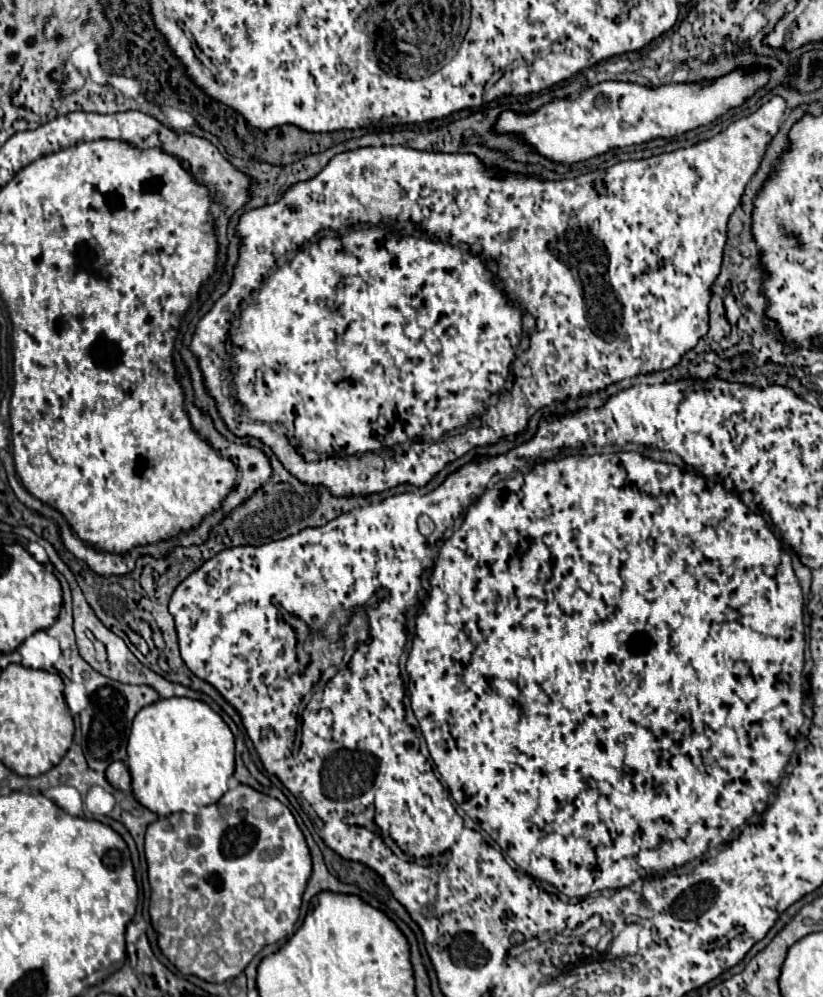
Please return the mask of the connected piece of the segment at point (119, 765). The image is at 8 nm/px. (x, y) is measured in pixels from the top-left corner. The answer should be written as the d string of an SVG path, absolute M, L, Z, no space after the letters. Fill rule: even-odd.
M112 762L106 770L106 780L122 792L130 792L130 772L124 766L124 762Z

